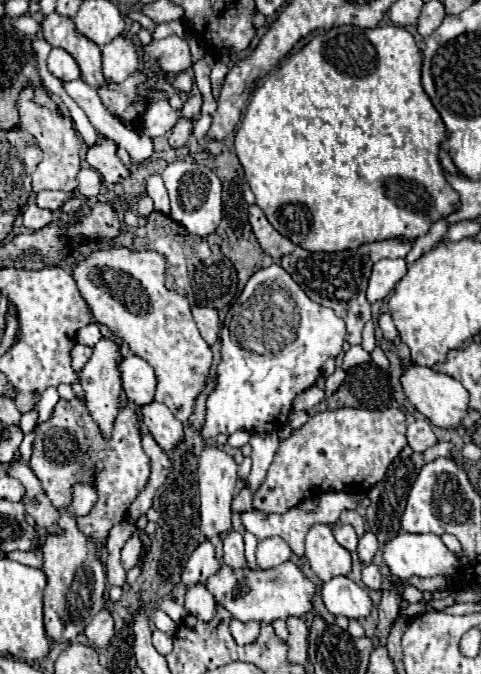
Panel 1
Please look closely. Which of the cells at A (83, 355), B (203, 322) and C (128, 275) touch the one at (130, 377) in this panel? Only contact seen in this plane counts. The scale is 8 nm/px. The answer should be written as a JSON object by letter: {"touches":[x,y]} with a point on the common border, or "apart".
{"A":"apart","B":"apart","C":{"touches":[153,372]}}

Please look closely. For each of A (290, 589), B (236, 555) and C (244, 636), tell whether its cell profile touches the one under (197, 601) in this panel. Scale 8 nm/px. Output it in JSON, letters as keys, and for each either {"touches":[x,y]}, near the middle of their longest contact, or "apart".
{"A":{"touches":[211,593]},"B":"apart","C":"apart"}

